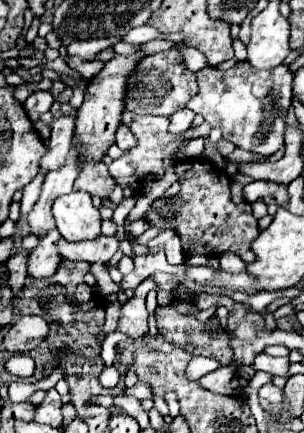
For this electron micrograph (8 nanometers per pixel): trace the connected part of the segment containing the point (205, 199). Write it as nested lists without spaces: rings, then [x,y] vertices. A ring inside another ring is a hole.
[[[201,160],[187,162],[187,168],[179,164],[175,168],[175,174],[181,182],[179,194],[173,198],[155,200],[143,220],[147,220],[151,226],[161,226],[161,206],[169,206],[171,210],[175,210],[171,224],[181,240],[181,248],[187,258],[193,254],[221,256],[223,252],[233,252],[245,262],[253,262],[255,254],[251,252],[251,242],[259,236],[259,226],[251,214],[251,204],[231,202],[229,174],[221,168],[211,166],[211,162]]]

